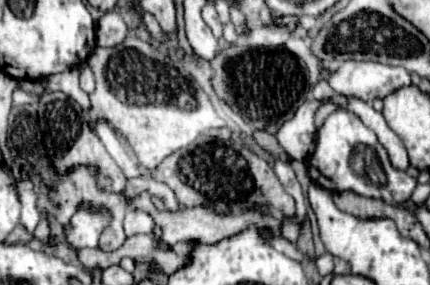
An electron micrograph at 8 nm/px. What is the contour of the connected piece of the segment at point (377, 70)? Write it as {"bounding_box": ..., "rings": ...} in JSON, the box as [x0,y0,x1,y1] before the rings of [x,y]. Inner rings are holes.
{"bounding_box":[328,60,410,102],"rings":[[[346,60],[328,82],[336,94],[372,102],[374,98],[384,98],[402,86],[410,86],[410,74],[400,66]]]}

